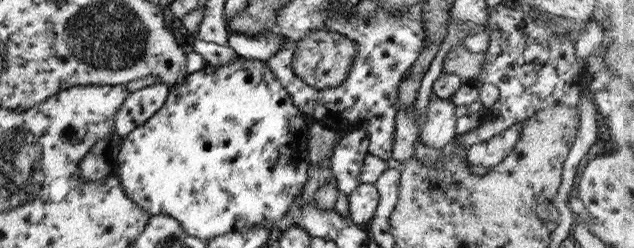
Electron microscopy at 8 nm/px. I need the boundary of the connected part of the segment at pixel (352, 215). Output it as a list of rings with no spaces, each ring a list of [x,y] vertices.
[[[358,184],[347,197],[347,201],[349,211],[347,219],[364,227],[372,218],[378,204],[375,184]]]

